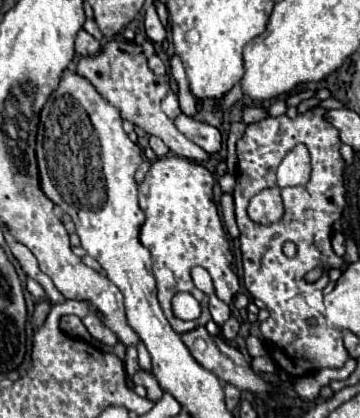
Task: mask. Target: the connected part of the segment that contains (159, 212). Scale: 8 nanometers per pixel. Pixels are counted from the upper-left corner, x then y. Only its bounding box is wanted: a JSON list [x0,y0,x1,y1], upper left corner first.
[139,156,239,334]

